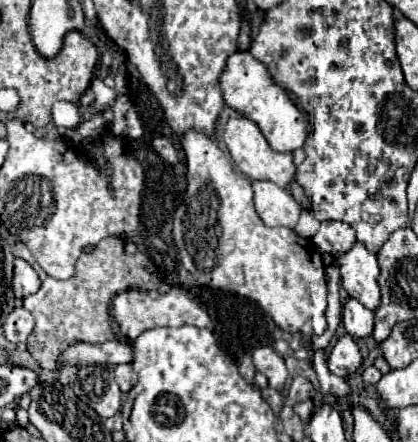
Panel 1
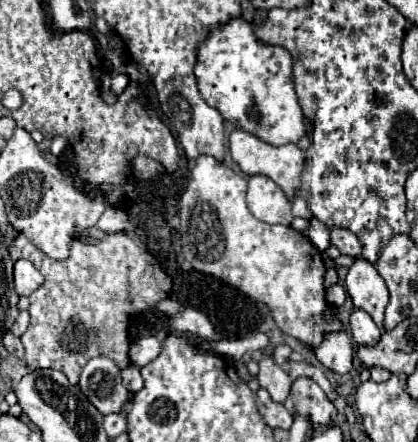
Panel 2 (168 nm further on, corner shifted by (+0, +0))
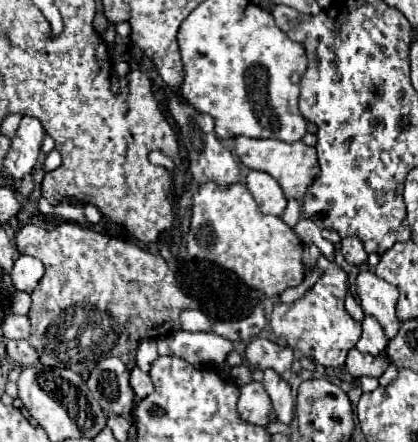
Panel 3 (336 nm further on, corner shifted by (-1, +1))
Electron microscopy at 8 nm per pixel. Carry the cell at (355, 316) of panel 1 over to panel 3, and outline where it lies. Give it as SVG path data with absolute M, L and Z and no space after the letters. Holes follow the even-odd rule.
M365 316L361 326L363 326L363 334L361 334L359 342L355 344L355 348L363 354L381 356L387 350L387 342L389 342L387 336L383 334L381 324L373 316Z

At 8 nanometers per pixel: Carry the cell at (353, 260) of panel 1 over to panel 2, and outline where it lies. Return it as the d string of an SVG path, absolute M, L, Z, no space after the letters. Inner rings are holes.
M356 257L346 275L346 291L354 301L356 309L362 309L372 315L376 325L382 329L384 309L388 305L388 287L374 263L364 257Z

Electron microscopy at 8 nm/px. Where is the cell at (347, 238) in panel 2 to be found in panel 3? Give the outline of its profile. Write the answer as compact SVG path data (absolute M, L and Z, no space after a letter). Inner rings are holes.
M343 238L341 252L343 252L345 260L349 264L355 264L355 266L361 266L367 260L367 252L365 252L361 240L357 240L357 238Z

